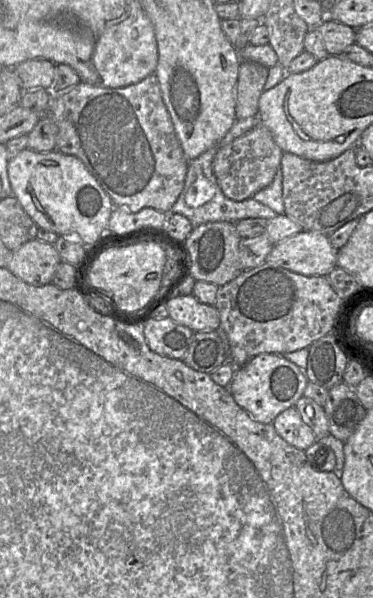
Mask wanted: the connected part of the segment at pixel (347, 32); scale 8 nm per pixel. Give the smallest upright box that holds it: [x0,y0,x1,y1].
[315,18,356,55]

